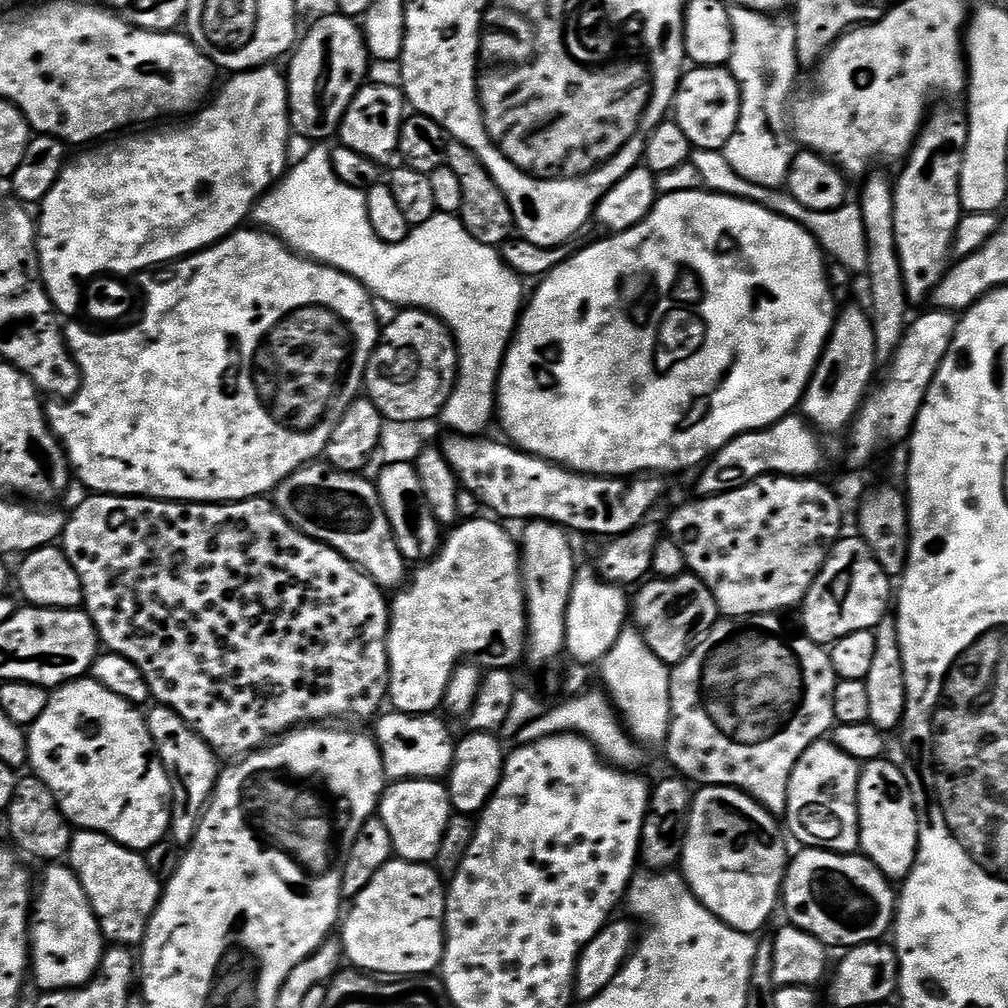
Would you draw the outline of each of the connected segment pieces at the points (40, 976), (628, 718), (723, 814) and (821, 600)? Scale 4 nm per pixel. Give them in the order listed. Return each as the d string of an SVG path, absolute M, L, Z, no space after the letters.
M52 862L47 865L44 877L40 880L40 889L35 889L34 903L30 908L30 976L36 979L41 993L61 992L67 988L81 988L96 977L100 963L104 960L106 941L98 918L82 890L82 882L74 870L64 862Z
M626 626L622 630L622 634L618 634L618 642L614 642L612 649L600 661L598 671L600 671L601 678L604 679L602 688L607 693L608 699L615 705L615 709L623 721L623 727L630 733L632 740L644 746L663 745L668 739L668 727L672 717L670 714L672 674L669 665L664 664L662 658L658 658L658 654L654 654L654 650L650 650L650 646L646 646L646 638L642 638L642 634L635 626Z
M717 784L701 787L693 795L692 808L688 812L682 857L684 883L696 895L698 902L702 902L702 906L706 906L706 910L713 912L719 920L726 922L726 926L739 932L757 934L767 926L768 919L778 912L782 900L784 875L790 863L787 843L789 841L781 821L754 798L737 788L723 788Z
M858 534L847 536L833 544L828 561L814 578L802 605L803 635L821 646L830 646L838 638L846 638L846 634L858 634L858 630L875 630L889 615L894 600L893 581L878 566L870 546Z

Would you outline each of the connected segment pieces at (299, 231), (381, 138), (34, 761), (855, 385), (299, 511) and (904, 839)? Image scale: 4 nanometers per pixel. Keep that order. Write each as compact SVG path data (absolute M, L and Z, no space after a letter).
M327 147L309 148L312 149L285 172L283 180L269 188L253 206L251 223L277 236L293 252L350 274L368 287L377 301L385 300L388 304L397 304L397 309L419 310L439 318L456 342L458 357L456 385L452 387L450 398L439 414L439 423L444 423L449 428L449 433L458 436L479 437L487 433L484 431L487 430L488 423L491 420L493 423L497 415L496 384L500 380L504 356L508 353L508 346L526 303L525 281L507 264L499 247L478 242L478 238L474 238L474 234L466 230L459 215L450 212L437 212L430 218L430 222L415 225L402 242L382 242L378 234L374 234L374 226L370 226L361 189L346 186L346 182L342 182L342 178L334 174L332 154Z
M365 83L350 102L340 123L339 143L357 154L362 154L362 158L368 158L370 162L381 166L391 165L391 160L397 159L400 150L400 135L406 119L404 108L406 109L406 101L403 87Z
M72 680L49 695L42 718L30 725L26 735L31 771L46 782L69 824L86 832L106 834L114 842L141 854L169 835L172 823L170 778L156 754L145 713L137 705L118 698L118 694L110 694L97 680Z
M848 308L845 312L843 309L832 325L832 334L802 401L802 415L817 433L840 432L844 427L845 431L855 421L856 413L873 387L872 375L878 371L875 352L871 315L865 309L864 312L860 308Z
M313 462L307 468L299 468L293 476L278 485L274 503L277 512L283 514L298 531L342 554L350 563L361 568L379 588L396 590L405 583L410 568L398 550L398 542L394 542L390 522L380 505L380 494L373 481L364 479L360 474L337 472L327 462Z
M888 758L869 760L863 765L860 773L860 852L882 870L882 874L893 882L903 882L910 874L916 861L918 850L918 830L920 829L920 813L917 809L908 779L899 763L891 764Z

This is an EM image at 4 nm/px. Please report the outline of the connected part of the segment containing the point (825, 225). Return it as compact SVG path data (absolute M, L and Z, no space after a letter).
M697 148L693 151L690 164L691 167L696 167L696 172L700 175L701 182L704 183L701 185L707 191L717 192L723 196L742 198L746 202L754 202L782 218L788 218L801 224L820 243L821 249L835 263L841 264L851 274L857 274L857 272L860 272L860 274L867 273L867 230L864 228L863 212L859 203L846 202L838 210L810 210L796 201L787 190L758 186L754 182L746 182L746 178L738 178L738 174L734 174L734 170L730 170L730 162L726 162L723 151L720 150Z

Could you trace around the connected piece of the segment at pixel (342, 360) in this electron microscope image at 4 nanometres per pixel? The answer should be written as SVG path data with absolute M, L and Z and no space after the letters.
M303 308L285 318L268 333L268 338L260 345L254 361L256 390L260 393L266 414L285 423L295 432L333 425L335 420L344 416L344 403L349 399L348 390L356 382L356 377L351 372L353 347L352 335L348 333L344 321L330 310Z

